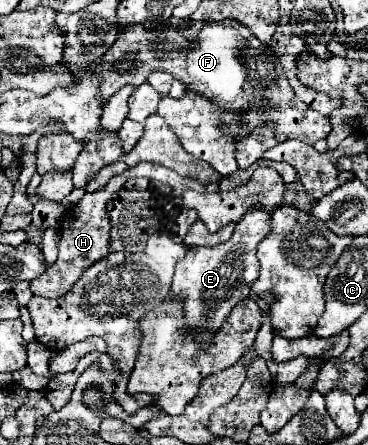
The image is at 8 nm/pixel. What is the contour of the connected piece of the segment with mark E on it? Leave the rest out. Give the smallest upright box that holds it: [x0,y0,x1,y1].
[172,208,272,348]

